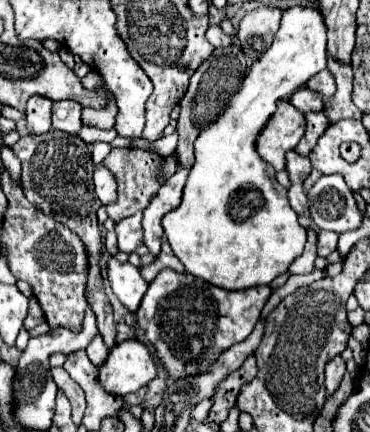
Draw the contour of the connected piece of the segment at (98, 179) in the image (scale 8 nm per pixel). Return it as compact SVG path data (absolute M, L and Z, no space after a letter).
M101 164L93 174L93 182L95 182L97 196L105 206L111 202L117 202L117 178L109 170L105 170Z

